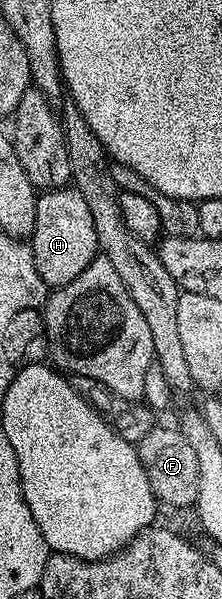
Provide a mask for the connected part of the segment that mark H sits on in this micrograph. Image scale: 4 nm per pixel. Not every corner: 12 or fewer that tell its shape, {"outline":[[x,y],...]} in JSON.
{"outline":[[76,188],[44,191],[31,235],[46,287],[71,284],[98,257]]}

